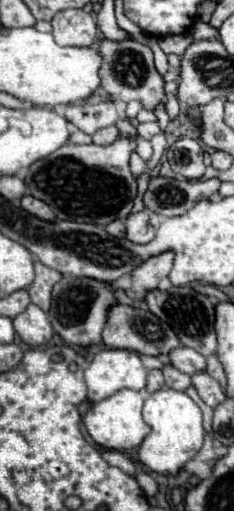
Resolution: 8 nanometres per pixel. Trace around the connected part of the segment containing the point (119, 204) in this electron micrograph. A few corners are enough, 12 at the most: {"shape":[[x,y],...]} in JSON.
{"shape":[[64,145],[30,165],[28,193],[60,221],[108,225],[136,197],[130,153]]}

